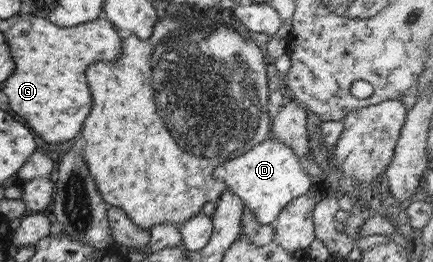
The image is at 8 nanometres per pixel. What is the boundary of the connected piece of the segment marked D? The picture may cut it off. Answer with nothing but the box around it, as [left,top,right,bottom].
[212,137,317,225]

